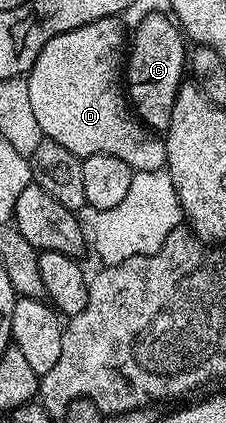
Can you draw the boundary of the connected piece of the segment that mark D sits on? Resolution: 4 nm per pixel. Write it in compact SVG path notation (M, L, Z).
M119 16L97 18L97 22L77 26L45 42L31 71L25 76L33 114L44 137L65 146L69 154L80 158L93 154L113 154L113 158L121 158L135 172L164 170L167 167L167 141L135 115L125 91L125 49L129 44L129 32L123 29L121 21Z

